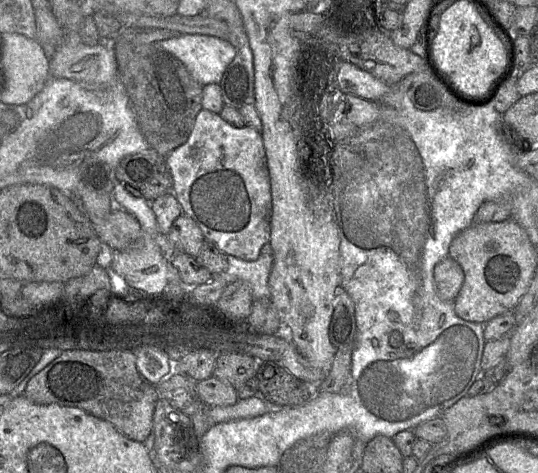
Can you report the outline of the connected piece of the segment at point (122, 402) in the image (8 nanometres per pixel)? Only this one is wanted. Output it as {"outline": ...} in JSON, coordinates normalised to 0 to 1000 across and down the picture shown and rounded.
{"outline":[[[247,727],[230,738],[167,742],[134,738],[115,748],[56,801],[45,837],[58,850],[143,860],[201,890],[236,926],[266,937],[284,909],[284,879],[296,833],[253,778]]]}

